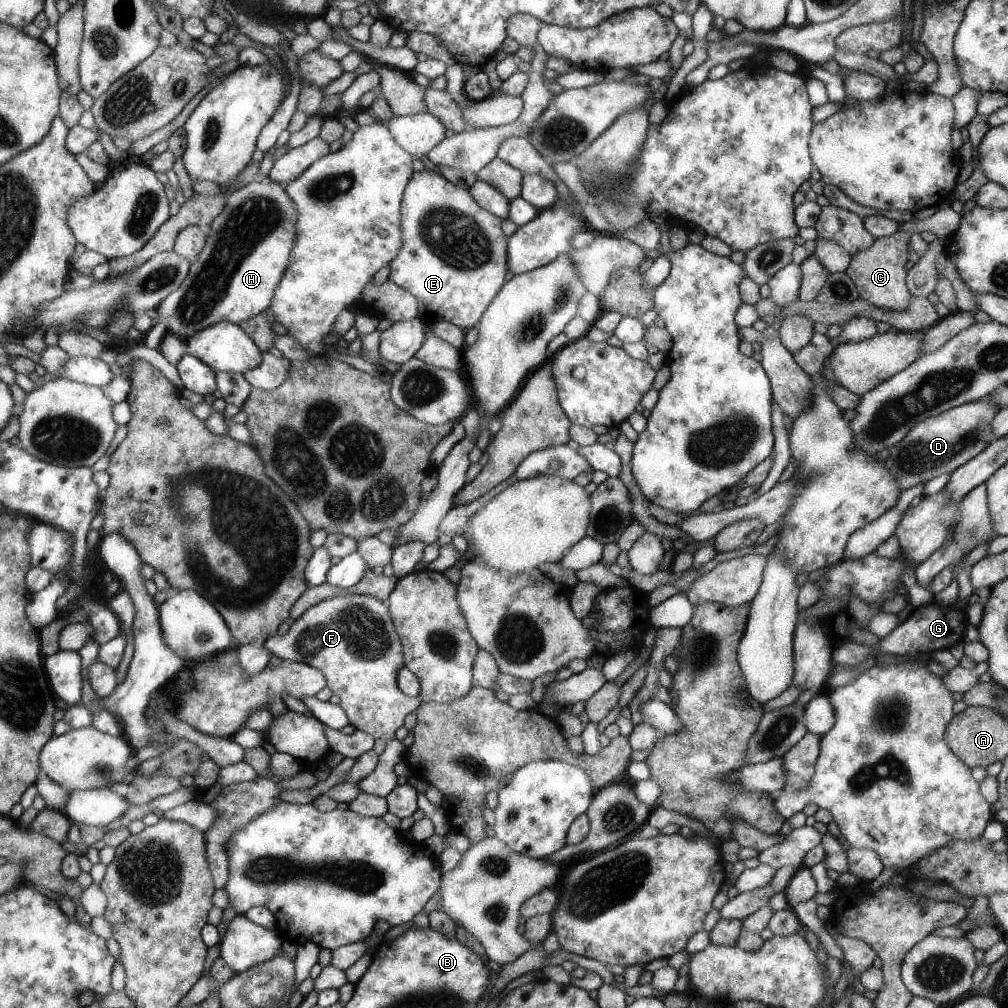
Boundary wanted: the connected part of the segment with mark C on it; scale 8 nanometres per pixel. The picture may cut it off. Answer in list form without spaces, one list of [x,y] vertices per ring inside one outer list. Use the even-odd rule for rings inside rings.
[[[899,230],[889,237],[880,237],[868,250],[852,256],[845,273],[858,287],[859,296],[866,302],[884,310],[905,311],[910,309],[911,294],[906,284],[907,271],[904,266],[908,260],[910,236],[913,233]]]

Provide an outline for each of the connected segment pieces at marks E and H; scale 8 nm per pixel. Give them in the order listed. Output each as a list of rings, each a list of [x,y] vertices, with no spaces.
[[[428,166],[423,172],[415,172],[411,181],[408,182],[407,188],[404,189],[401,210],[401,228],[403,246],[399,250],[398,256],[396,256],[394,261],[390,263],[391,271],[389,276],[392,279],[392,282],[395,282],[403,289],[406,289],[410,294],[414,295],[416,300],[418,300],[418,317],[427,324],[433,324],[436,321],[446,321],[452,325],[456,325],[464,332],[468,332],[468,330],[476,327],[482,320],[482,316],[486,312],[488,305],[491,304],[494,298],[499,294],[499,290],[502,289],[507,282],[506,272],[508,272],[509,268],[507,263],[508,258],[506,258],[506,246],[509,245],[509,236],[506,236],[506,234],[502,232],[502,218],[492,214],[491,211],[486,210],[486,208],[481,207],[476,198],[472,196],[471,192],[454,185],[438,170],[434,169],[432,166]]]
[[[259,179],[248,183],[243,188],[226,195],[228,202],[224,205],[222,212],[216,216],[212,221],[211,230],[207,237],[207,242],[202,252],[198,257],[192,260],[188,274],[182,281],[182,284],[171,292],[156,309],[158,317],[155,322],[162,320],[168,324],[167,333],[179,334],[184,340],[192,336],[194,333],[198,333],[199,330],[206,329],[207,326],[214,325],[220,321],[233,322],[239,325],[239,322],[247,321],[249,318],[255,317],[258,313],[262,313],[264,309],[268,309],[271,302],[274,301],[275,290],[279,285],[279,280],[282,280],[283,274],[289,265],[289,258],[292,254],[292,249],[295,245],[296,238],[296,223],[299,217],[296,203],[291,199],[291,195],[287,193],[286,186],[281,183],[274,182],[269,179]]]

